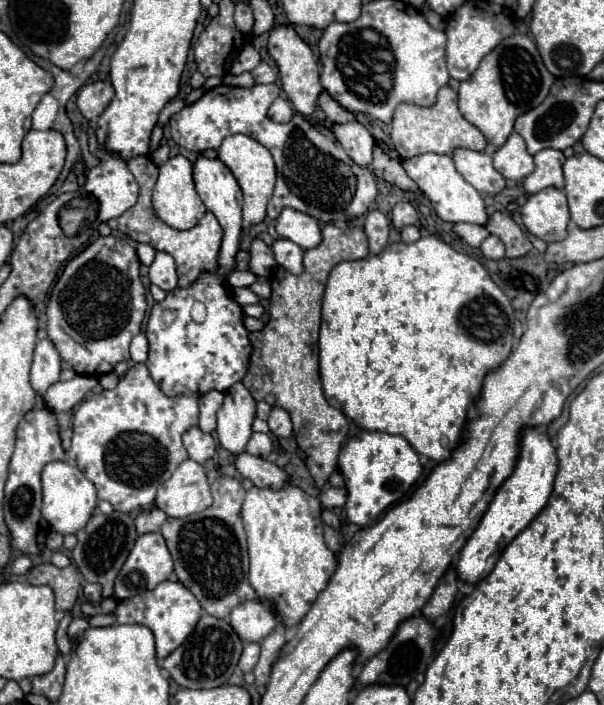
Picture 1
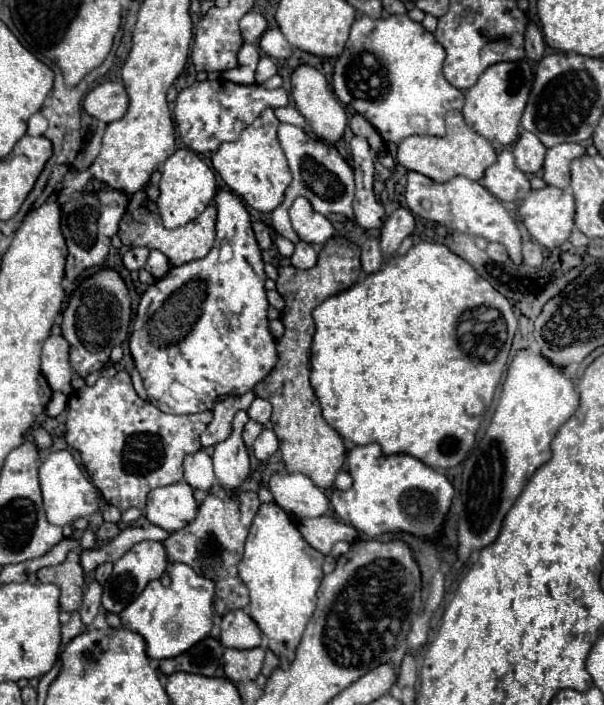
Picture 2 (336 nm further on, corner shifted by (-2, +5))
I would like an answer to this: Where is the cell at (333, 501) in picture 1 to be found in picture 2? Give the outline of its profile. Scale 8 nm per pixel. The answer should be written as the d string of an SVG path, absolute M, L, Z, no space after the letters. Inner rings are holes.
M274 474L268 486L276 504L296 520L316 518L328 510L326 492L304 474Z

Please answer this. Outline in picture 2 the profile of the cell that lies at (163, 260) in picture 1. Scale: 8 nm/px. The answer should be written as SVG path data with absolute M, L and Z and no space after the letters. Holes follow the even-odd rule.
M152 250L150 256L148 256L148 260L146 260L146 266L144 268L158 280L158 278L162 278L170 270L170 264L168 264L168 258L162 252Z

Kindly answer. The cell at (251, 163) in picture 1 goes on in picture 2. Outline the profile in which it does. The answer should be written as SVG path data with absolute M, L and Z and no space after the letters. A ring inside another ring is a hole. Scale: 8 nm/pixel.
M266 108L242 134L236 142L224 142L212 156L212 166L226 182L226 186L238 194L248 206L258 212L272 212L284 200L284 192L292 182L288 162L284 158L282 146L276 138L280 120L274 110Z

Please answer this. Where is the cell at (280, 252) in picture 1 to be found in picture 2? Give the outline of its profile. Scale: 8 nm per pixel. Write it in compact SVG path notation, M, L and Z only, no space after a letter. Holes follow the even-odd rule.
M298 242L298 244L296 244L296 250L294 250L294 256L290 258L290 262L292 262L292 266L296 266L296 268L308 270L308 268L316 266L316 262L318 262L318 252L314 250L312 244L308 244L308 242Z

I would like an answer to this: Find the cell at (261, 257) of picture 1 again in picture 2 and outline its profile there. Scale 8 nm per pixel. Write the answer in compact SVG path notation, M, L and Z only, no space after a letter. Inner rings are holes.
M262 220L254 222L254 224L252 224L252 228L254 228L254 232L256 232L256 240L258 240L258 246L260 246L262 250L268 250L268 248L270 248L270 244L272 244L270 228L268 228L268 226L266 226Z

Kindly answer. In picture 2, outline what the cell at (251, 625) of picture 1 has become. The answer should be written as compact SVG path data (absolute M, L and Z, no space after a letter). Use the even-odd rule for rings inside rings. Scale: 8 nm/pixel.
M230 610L224 614L220 630L220 642L226 648L256 648L262 644L258 626L244 610Z

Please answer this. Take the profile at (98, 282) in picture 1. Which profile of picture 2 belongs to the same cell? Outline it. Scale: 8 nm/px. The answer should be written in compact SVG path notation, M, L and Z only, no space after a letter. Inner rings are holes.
M100 270L72 294L68 308L62 312L62 336L70 342L70 364L86 378L102 370L110 362L110 350L128 338L130 326L130 296L124 280L114 270Z

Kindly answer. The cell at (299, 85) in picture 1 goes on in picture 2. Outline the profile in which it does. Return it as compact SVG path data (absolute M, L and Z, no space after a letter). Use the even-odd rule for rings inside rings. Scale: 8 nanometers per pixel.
M298 66L296 72L292 74L292 98L296 102L296 108L312 126L312 130L318 139L326 142L326 144L336 146L340 142L344 130L346 130L348 120L341 102L338 98L334 98L334 94L328 90L326 78L312 66Z

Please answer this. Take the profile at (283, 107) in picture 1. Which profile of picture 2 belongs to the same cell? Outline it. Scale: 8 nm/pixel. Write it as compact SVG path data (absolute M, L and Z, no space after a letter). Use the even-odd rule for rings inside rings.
M292 106L276 108L274 112L276 112L276 116L278 116L280 122L288 122L288 124L294 124L294 126L298 126L298 128L304 128L304 126L306 126L304 116L302 116L296 108L292 108Z

